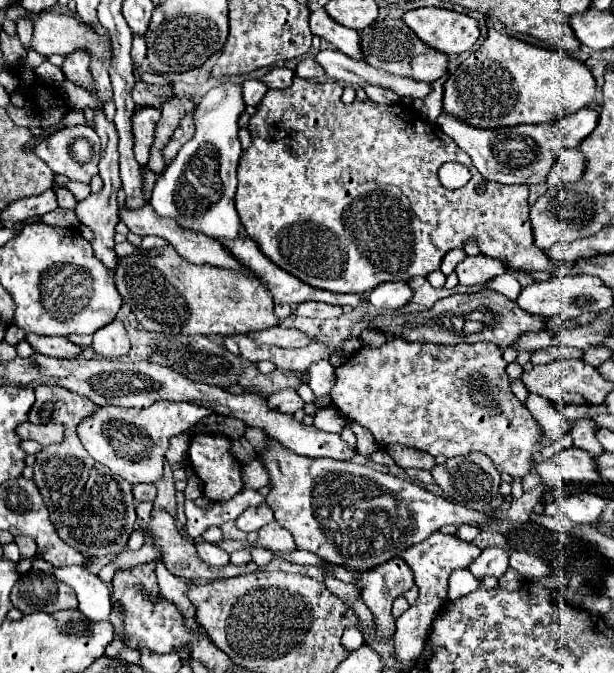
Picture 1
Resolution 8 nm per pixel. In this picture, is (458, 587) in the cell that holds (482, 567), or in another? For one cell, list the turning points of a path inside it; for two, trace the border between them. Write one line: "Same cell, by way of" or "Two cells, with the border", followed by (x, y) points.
Two cells, with the border (469, 569), (473, 573), (473, 576), (476, 576), (478, 579), (492, 578), (497, 580)

